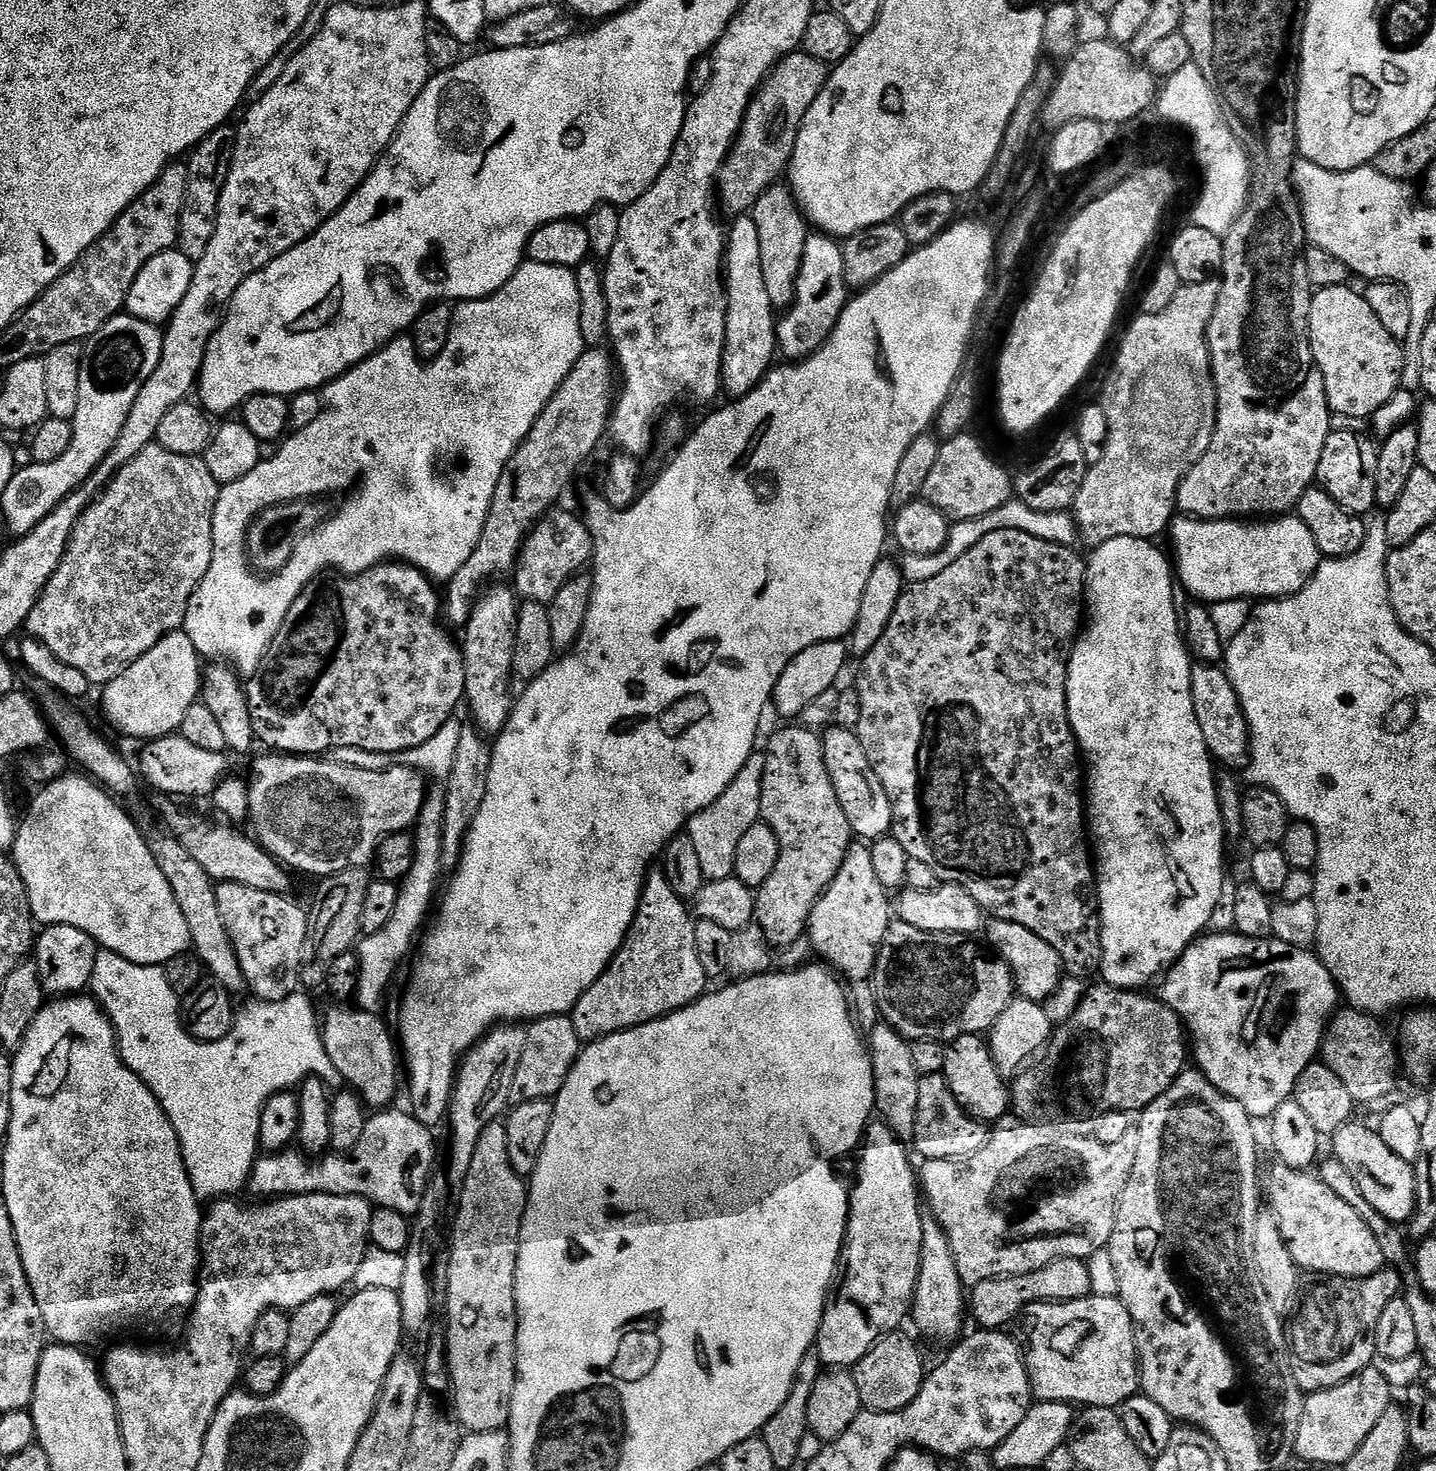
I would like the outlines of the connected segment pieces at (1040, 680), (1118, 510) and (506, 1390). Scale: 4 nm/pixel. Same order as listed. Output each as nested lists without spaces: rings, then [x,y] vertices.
[[[994,530],[994,534],[986,534],[978,546],[966,550],[962,558],[950,562],[942,574],[935,578],[929,578],[926,582],[908,584],[902,595],[898,598],[898,606],[894,606],[894,618],[890,618],[890,626],[886,626],[886,634],[878,638],[878,646],[870,650],[859,661],[860,677],[854,681],[856,693],[860,695],[861,717],[858,726],[854,729],[856,736],[862,744],[862,750],[866,758],[874,766],[874,774],[878,774],[878,780],[882,782],[882,788],[886,790],[892,806],[892,827],[896,841],[904,845],[906,854],[918,862],[926,862],[930,870],[945,884],[957,884],[962,890],[970,890],[974,902],[984,909],[989,917],[1005,920],[1006,922],[1018,922],[1018,926],[1026,926],[1026,930],[1034,930],[1042,942],[1050,942],[1054,950],[1060,956],[1063,971],[1072,978],[1088,978],[1091,972],[1095,973],[1100,967],[1100,918],[1098,915],[1098,897],[1096,895],[1096,877],[1094,875],[1094,860],[1090,855],[1090,840],[1086,835],[1086,800],[1082,795],[1082,753],[1076,743],[1076,735],[1072,732],[1070,718],[1068,717],[1068,659],[1072,656],[1072,645],[1082,628],[1082,617],[1086,612],[1086,597],[1084,594],[1084,569],[1085,561],[1080,560],[1076,550],[1067,548],[1054,542],[1042,542],[1042,538],[1034,538],[1034,534],[1022,534],[1022,530]]]
[[[1215,279],[1207,280],[1201,284],[1185,284],[1174,294],[1174,302],[1162,314],[1137,315],[1137,320],[1128,328],[1128,333],[1124,336],[1124,341],[1120,344],[1120,353],[1116,356],[1116,365],[1112,368],[1112,373],[1108,376],[1108,381],[1104,384],[1104,400],[1102,407],[1106,414],[1108,423],[1108,441],[1102,454],[1102,462],[1089,467],[1086,478],[1078,490],[1078,498],[1074,501],[1071,511],[1074,513],[1074,527],[1081,541],[1088,543],[1089,549],[1102,546],[1114,538],[1138,538],[1139,540],[1155,541],[1156,536],[1160,536],[1169,531],[1174,519],[1176,507],[1176,491],[1182,482],[1182,478],[1192,468],[1198,458],[1206,452],[1212,441],[1214,426],[1216,425],[1216,388],[1212,384],[1212,363],[1208,357],[1208,323],[1214,312],[1216,299],[1218,298],[1219,283]]]
[[[497,1122],[482,1130],[474,1162],[462,1185],[460,1209],[452,1228],[452,1249],[448,1252],[448,1378],[450,1400],[461,1429],[469,1433],[499,1432],[507,1429],[510,1402],[516,1385],[516,1267],[520,1253],[520,1231],[528,1205],[528,1184],[510,1166],[506,1150],[506,1126]]]

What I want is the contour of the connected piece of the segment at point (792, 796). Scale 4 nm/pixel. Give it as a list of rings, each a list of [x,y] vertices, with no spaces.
[[[803,726],[784,728],[768,740],[768,748],[763,749],[766,758],[766,774],[762,774],[762,806],[760,819],[774,830],[778,838],[778,863],[770,878],[755,889],[756,914],[754,923],[762,930],[773,949],[784,949],[808,930],[808,919],[814,906],[822,898],[824,891],[834,882],[842,858],[846,858],[848,847],[854,843],[850,821],[842,811],[842,802],[834,794],[830,774],[826,770],[826,758],[822,750],[822,736],[819,731]]]

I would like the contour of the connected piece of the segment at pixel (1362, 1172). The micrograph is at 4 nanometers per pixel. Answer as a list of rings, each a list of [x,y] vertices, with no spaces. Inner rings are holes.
[[[1346,1123],[1337,1132],[1331,1133],[1331,1155],[1342,1162],[1350,1178],[1354,1178],[1354,1186],[1362,1190],[1362,1198],[1366,1198],[1366,1202],[1370,1202],[1370,1206],[1374,1206],[1382,1218],[1390,1218],[1390,1222],[1403,1225],[1411,1220],[1416,1210],[1414,1167],[1386,1146],[1375,1127],[1367,1128],[1364,1124],[1356,1123]]]

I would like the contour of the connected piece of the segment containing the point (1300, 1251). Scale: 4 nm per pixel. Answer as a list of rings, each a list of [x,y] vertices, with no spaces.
[[[1279,1162],[1273,1165],[1268,1172],[1268,1177],[1265,1180],[1263,1177],[1262,1192],[1266,1197],[1267,1207],[1268,1204],[1272,1207],[1270,1215],[1276,1221],[1284,1239],[1284,1245],[1288,1247],[1290,1258],[1294,1260],[1297,1268],[1305,1273],[1321,1272],[1319,1275],[1324,1278],[1345,1276],[1351,1280],[1357,1280],[1363,1276],[1372,1276],[1385,1267],[1384,1255],[1374,1234],[1370,1234],[1370,1226],[1366,1226],[1362,1218],[1358,1218],[1352,1206],[1342,1202],[1342,1198],[1338,1198],[1338,1194],[1334,1194],[1334,1190],[1330,1190],[1330,1186],[1323,1184],[1315,1175],[1304,1170],[1287,1168]]]

